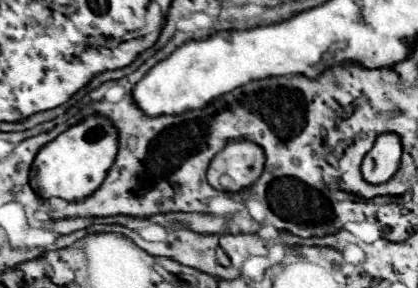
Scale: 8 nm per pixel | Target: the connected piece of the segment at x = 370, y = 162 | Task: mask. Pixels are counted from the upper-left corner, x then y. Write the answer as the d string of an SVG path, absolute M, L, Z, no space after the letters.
M395 132L379 134L373 148L367 154L367 160L361 166L363 178L371 184L387 182L399 168L401 152L401 140L399 136L395 136Z

